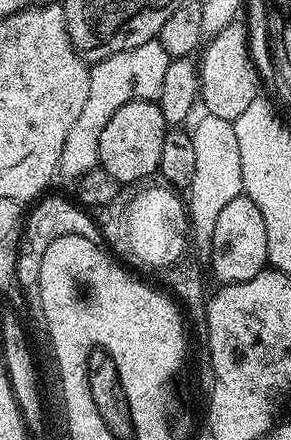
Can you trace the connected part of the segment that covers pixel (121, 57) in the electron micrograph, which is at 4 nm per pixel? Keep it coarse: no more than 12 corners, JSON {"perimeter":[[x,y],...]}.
{"perimeter":[[155,39],[90,65],[88,100],[58,164],[98,165],[100,131],[129,101],[157,101],[170,60]]}

